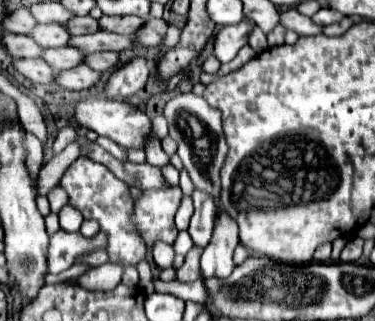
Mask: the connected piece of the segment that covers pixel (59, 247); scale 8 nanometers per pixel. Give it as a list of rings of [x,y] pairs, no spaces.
[[[56,231],[50,235],[50,251],[48,251],[48,271],[62,273],[72,267],[80,257],[96,251],[106,249],[106,233],[98,233],[92,239],[82,237],[80,233],[66,233]]]

